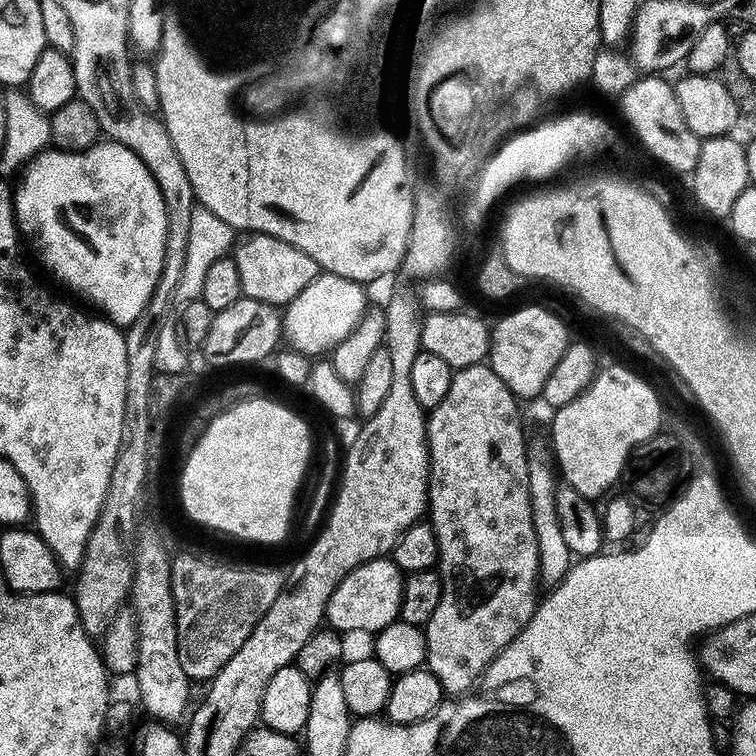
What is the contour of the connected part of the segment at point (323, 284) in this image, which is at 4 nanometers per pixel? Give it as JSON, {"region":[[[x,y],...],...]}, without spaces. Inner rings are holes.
{"region":[[[321,271],[310,282],[310,286],[306,286],[306,290],[302,290],[302,294],[295,296],[283,309],[283,339],[293,351],[309,358],[316,358],[319,352],[331,353],[365,316],[364,288],[363,283]]]}

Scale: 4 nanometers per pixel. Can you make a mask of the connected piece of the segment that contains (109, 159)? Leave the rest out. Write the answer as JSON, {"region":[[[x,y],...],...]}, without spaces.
{"region":[[[115,142],[97,143],[87,150],[44,150],[39,153],[23,169],[24,177],[20,180],[20,185],[14,188],[14,207],[16,209],[16,222],[25,237],[32,239],[32,244],[36,247],[36,252],[40,255],[40,260],[65,284],[68,288],[73,288],[80,296],[85,296],[92,304],[97,304],[99,311],[107,319],[117,326],[127,326],[133,324],[136,319],[144,313],[144,308],[150,302],[150,298],[156,289],[156,283],[160,280],[160,271],[164,265],[164,247],[166,246],[166,234],[168,233],[168,219],[166,218],[166,206],[150,170],[133,154],[130,149]]]}

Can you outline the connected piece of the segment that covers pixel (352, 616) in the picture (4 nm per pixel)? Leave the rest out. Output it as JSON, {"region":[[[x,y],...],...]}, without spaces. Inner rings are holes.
{"region":[[[392,558],[371,560],[346,574],[342,582],[334,590],[328,603],[326,620],[333,629],[341,633],[381,632],[390,622],[398,619],[400,603],[404,597],[405,573],[400,570]]]}

